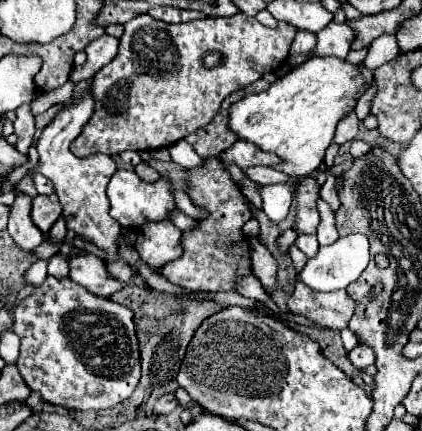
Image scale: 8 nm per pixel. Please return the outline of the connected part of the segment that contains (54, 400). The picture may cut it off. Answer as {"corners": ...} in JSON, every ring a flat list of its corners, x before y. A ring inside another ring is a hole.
{"corners":[[47,276,43,286,21,300,13,310,13,332,21,338,17,368,25,384,29,390,39,392,43,402,53,406,67,406,69,410,105,410,129,398,141,378,139,342,131,308,95,296,71,278,57,280]]}

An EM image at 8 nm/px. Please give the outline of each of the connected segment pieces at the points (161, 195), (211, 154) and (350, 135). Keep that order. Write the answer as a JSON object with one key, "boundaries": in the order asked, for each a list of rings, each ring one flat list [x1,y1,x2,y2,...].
{"boundaries":[[[121,170,121,174,119,172,113,174,107,186,107,196,111,202,111,216,127,230,139,230,147,222,169,220,169,214,177,210,169,178,159,178,157,182,145,182,133,170]],[[261,78,261,80,257,80,253,86,247,86,247,88,243,88,243,90,233,92,231,96,227,96,227,98,221,102,215,120,213,120,209,126,199,128,199,132,193,132,193,134,187,136,185,140,193,146,193,150,195,150,203,160,207,160,207,158,219,158,227,148,231,148,231,146,237,142,237,138,227,130,227,110,229,110,229,106,231,106,233,102,241,100,241,98,247,96,247,94,257,94,257,92,267,90,267,88,269,88,269,82]],[[355,112,350,113,338,124,335,134,335,142,342,145,353,140,358,133,358,126,358,118,356,118]]]}

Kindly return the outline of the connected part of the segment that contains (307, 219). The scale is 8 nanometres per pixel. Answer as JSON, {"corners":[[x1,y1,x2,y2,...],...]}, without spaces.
{"corners":[[305,178,297,184,295,190,295,224,293,230,297,234,315,234,317,224,319,224,319,210,317,210,317,200,319,200,319,190,321,186,317,184,315,178]]}

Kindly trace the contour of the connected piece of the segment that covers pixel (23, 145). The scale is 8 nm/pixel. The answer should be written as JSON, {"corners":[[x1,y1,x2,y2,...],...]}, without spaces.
{"corners":[[23,104,21,108,17,108,17,120,13,124,15,124,15,134,17,134,15,148,21,154,27,154,27,150,33,142,33,134,35,134,35,116,33,116,29,104]]}

